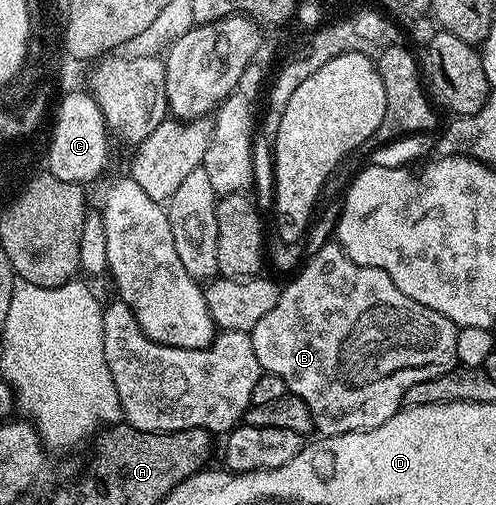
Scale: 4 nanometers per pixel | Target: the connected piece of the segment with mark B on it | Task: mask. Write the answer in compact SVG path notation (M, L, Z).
M330 242L323 248L316 249L314 257L310 261L308 260L297 269L296 275L293 277L295 280L282 288L280 298L276 302L276 306L272 306L272 311L264 314L264 318L260 318L260 322L256 322L250 337L252 338L252 350L256 350L256 358L260 362L262 371L276 374L276 378L280 378L284 382L287 393L300 398L304 402L304 406L308 406L308 414L312 416L314 428L317 431L320 430L319 433L322 436L363 432L388 422L388 418L392 418L392 414L396 414L398 409L403 407L404 394L409 388L416 386L416 382L428 382L428 378L436 378L440 374L451 372L456 367L458 364L456 358L458 325L453 324L448 318L444 318L444 314L436 314L436 310L428 310L428 306L420 306L420 302L412 302L412 298L408 298L408 294L396 290L396 282L392 282L392 278L388 278L388 274L384 274L384 270L372 266L360 266L356 262L352 262L352 258L348 258L348 254L344 254L344 250L337 242Z

